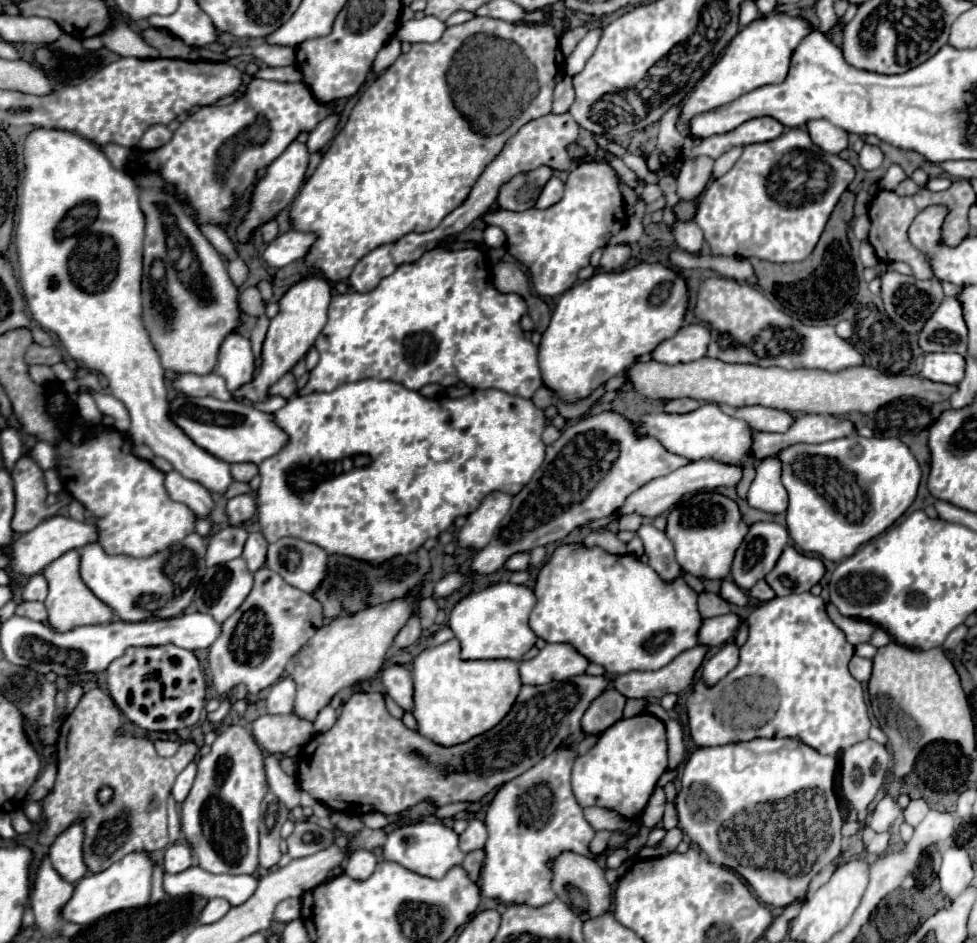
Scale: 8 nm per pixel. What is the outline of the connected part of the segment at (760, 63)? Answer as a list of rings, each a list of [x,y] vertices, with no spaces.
[[[770,14],[770,16],[758,18],[752,24],[748,24],[746,28],[742,28],[736,34],[736,38],[728,44],[722,58],[708,70],[708,74],[696,84],[696,88],[684,100],[682,116],[678,118],[676,128],[684,136],[688,136],[686,120],[690,120],[692,116],[706,112],[706,110],[714,110],[714,108],[718,108],[726,102],[732,102],[732,100],[740,98],[742,94],[748,94],[760,86],[784,82],[794,50],[812,30],[814,28],[806,18],[788,16],[788,14]]]

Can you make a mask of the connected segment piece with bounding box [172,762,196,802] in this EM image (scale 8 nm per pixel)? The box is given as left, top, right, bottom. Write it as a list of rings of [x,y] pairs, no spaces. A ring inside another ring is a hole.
[[[188,764],[186,770],[176,778],[174,782],[174,788],[172,788],[172,796],[176,802],[184,802],[184,798],[188,796],[190,788],[192,788],[192,782],[194,782],[194,776],[196,776],[196,764]]]

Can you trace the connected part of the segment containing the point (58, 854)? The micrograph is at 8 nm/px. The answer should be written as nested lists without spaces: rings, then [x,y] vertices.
[[[76,818],[64,832],[56,836],[48,854],[58,874],[62,878],[68,878],[68,882],[72,884],[76,884],[82,876],[88,874],[82,856],[82,842],[84,842],[84,818]]]

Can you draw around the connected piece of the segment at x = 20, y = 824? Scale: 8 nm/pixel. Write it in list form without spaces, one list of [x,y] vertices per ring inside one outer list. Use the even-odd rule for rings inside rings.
[[[14,810],[14,812],[12,812],[12,824],[14,824],[14,830],[16,830],[18,834],[26,834],[26,832],[32,830],[32,822],[24,816],[22,810]]]

